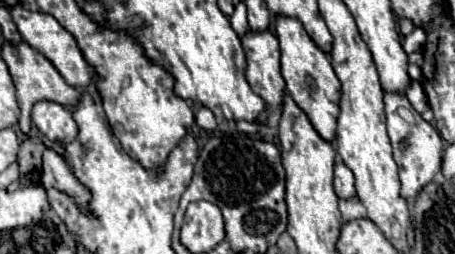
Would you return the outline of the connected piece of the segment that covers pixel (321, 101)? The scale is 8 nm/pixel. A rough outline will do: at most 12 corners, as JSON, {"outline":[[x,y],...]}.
{"outline":[[276,17],[282,77],[334,143],[338,77],[298,19]]}

